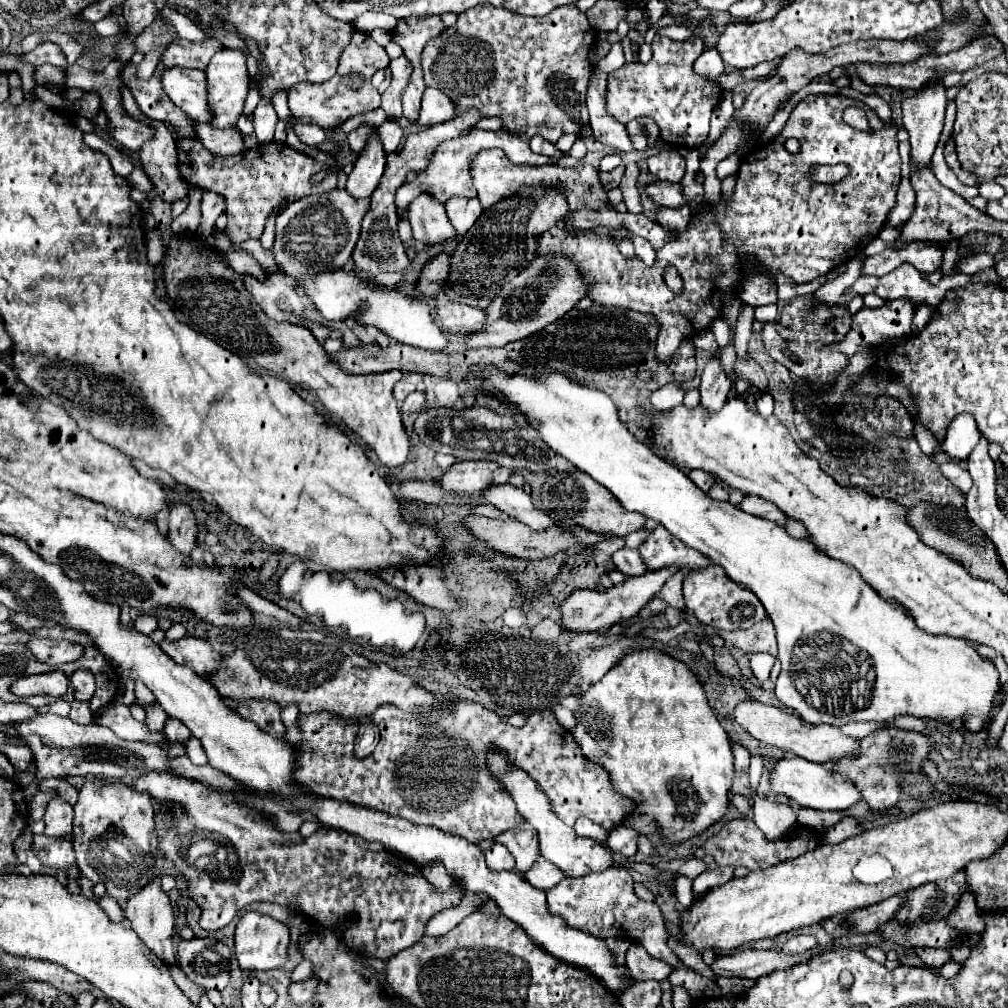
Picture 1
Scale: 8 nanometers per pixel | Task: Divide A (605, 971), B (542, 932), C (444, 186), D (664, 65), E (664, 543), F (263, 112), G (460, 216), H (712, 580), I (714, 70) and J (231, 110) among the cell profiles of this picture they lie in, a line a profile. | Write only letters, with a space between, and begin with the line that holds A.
A B
C
D
E
F
G
H
I
J

